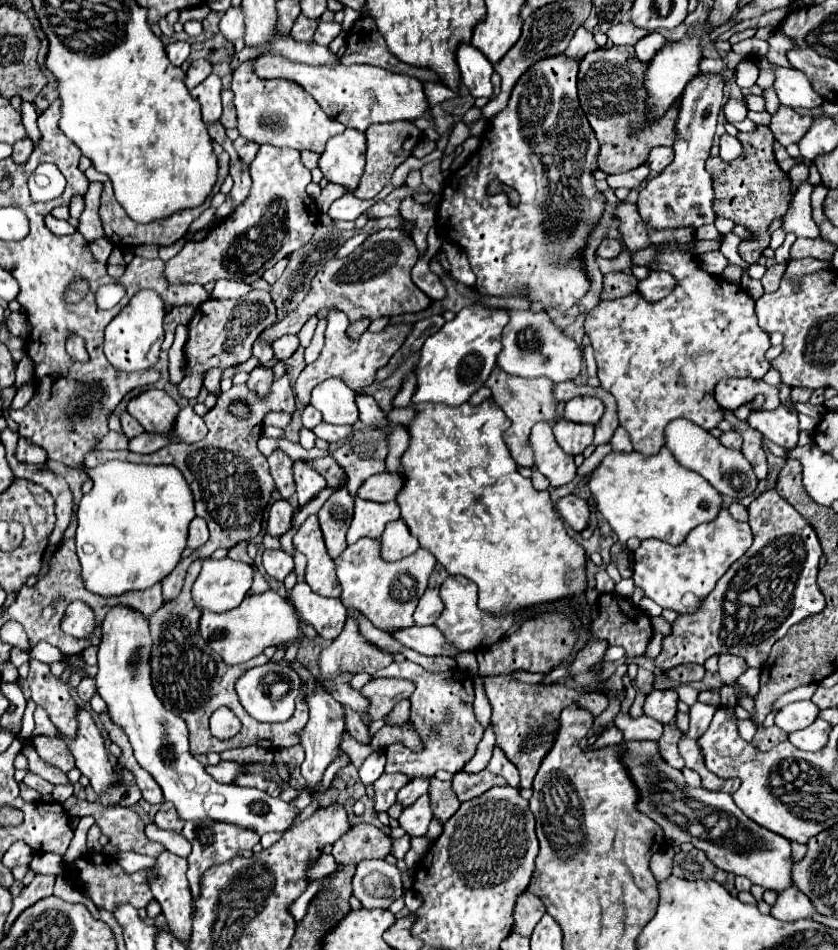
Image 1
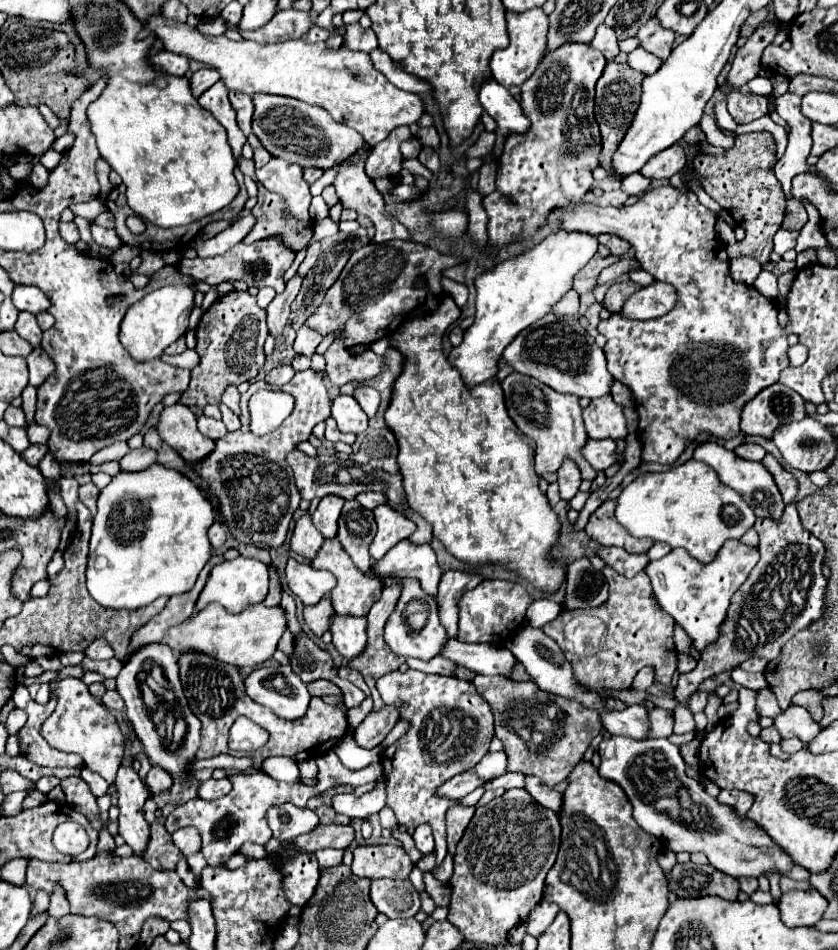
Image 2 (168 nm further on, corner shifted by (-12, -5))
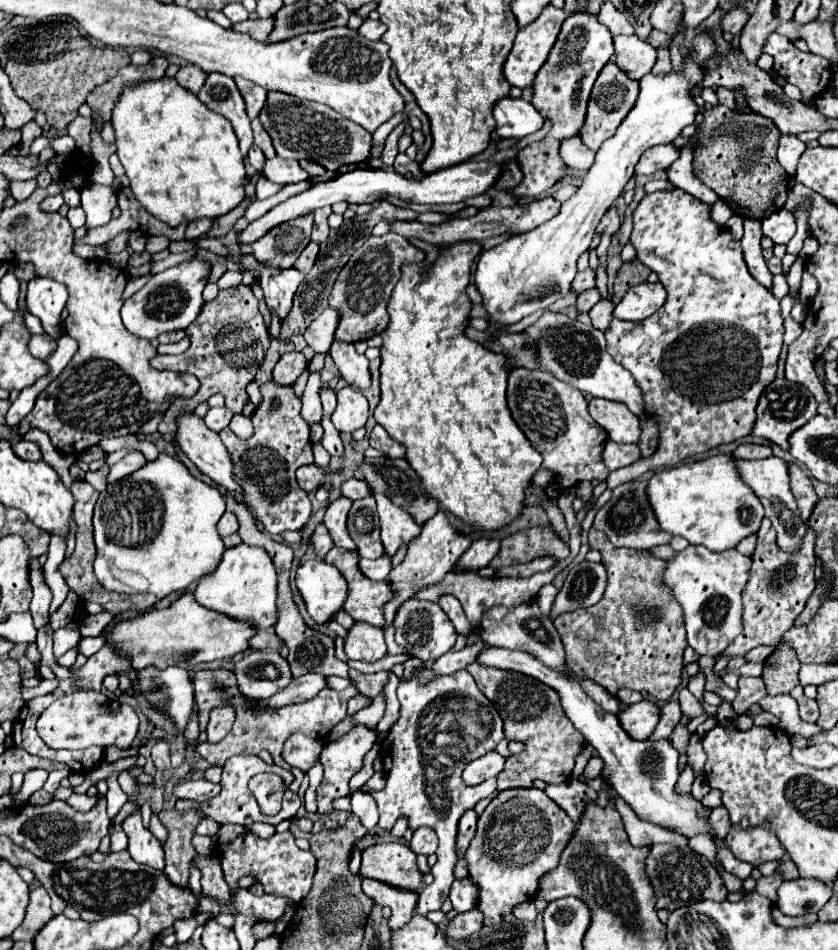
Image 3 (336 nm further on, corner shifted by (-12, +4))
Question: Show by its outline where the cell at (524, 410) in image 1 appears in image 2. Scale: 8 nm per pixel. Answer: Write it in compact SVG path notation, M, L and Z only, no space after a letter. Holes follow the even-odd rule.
M518 372L508 374L500 384L504 390L510 418L524 434L528 434L536 442L536 474L542 476L546 472L556 472L562 464L562 458L568 456L580 466L584 480L594 480L596 470L580 454L580 448L584 446L588 434L582 424L582 408L578 404L578 398L574 394L560 394L550 386L544 386L536 378Z

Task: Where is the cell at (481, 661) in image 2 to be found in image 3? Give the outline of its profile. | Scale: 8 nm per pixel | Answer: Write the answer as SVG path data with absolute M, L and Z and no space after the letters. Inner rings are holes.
M488 647L484 653L480 653L478 663L482 665L494 665L496 669L508 669L508 671L518 671L524 675L530 675L544 685L552 687L562 701L564 713L572 721L572 725L582 733L588 745L592 745L598 755L604 761L602 777L608 777L614 791L646 821L660 825L664 829L676 831L680 835L686 835L692 839L698 833L712 835L708 829L706 819L700 817L700 811L704 805L692 795L678 795L674 791L674 785L678 781L678 751L664 739L664 741L636 741L624 733L624 729L618 723L618 717L612 713L606 713L600 709L600 705L594 703L592 697L586 695L580 683L568 679L564 673L556 669L548 669L542 665L536 657L524 653L524 651L514 651L514 649L500 649L500 647Z

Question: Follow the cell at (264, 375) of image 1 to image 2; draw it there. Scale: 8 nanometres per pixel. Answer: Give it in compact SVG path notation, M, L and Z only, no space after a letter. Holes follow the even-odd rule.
M278 366L266 376L266 382L272 384L272 386L284 386L284 384L288 384L292 380L292 376L294 376L292 366Z

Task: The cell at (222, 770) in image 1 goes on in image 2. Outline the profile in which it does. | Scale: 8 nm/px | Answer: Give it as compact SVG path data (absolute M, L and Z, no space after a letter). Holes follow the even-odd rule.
M222 778L222 780L206 780L200 784L198 788L198 796L204 798L204 800L216 800L216 798L222 798L224 794L228 794L228 790L232 788L232 782L228 778Z

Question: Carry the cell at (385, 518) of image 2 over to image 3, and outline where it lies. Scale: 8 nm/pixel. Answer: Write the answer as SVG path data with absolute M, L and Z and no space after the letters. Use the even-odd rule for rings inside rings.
M386 495L376 497L376 503L378 503L380 529L382 529L380 537L386 553L392 557L402 545L408 545L418 537L420 527L404 509L396 507Z

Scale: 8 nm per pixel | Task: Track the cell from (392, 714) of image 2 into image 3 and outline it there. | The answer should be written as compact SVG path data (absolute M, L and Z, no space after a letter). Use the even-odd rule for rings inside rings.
M356 725L350 733L342 735L340 739L336 741L330 741L324 749L322 749L322 755L320 755L320 761L324 765L324 779L320 783L320 787L316 789L316 799L318 799L318 813L320 815L328 815L332 811L332 801L338 799L338 797L346 797L350 795L350 789L348 789L348 781L354 773L358 773L362 767L364 767L364 755L372 749L376 741L376 733L366 729L364 725Z

